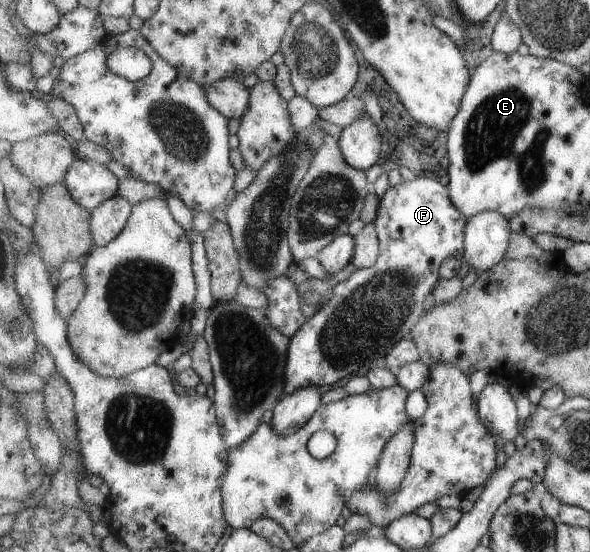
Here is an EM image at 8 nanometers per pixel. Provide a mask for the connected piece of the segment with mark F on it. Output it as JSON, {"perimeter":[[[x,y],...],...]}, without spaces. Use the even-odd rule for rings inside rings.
{"perimeter":[[[419,178],[412,182],[401,181],[400,184],[391,186],[387,189],[384,195],[380,198],[379,211],[374,221],[378,236],[380,239],[380,256],[374,266],[368,268],[358,268],[358,270],[344,282],[334,285],[334,296],[324,305],[313,317],[308,318],[307,323],[301,327],[299,331],[290,339],[291,344],[288,351],[288,364],[285,366],[285,387],[284,393],[290,394],[298,389],[317,386],[325,387],[325,385],[335,385],[337,381],[345,381],[348,377],[355,375],[357,369],[361,369],[363,365],[369,365],[369,361],[387,357],[392,351],[392,347],[399,344],[401,340],[407,338],[412,339],[412,327],[420,320],[420,317],[425,313],[425,297],[432,293],[436,288],[437,280],[440,277],[440,267],[447,257],[458,257],[462,259],[465,255],[465,236],[466,227],[468,225],[468,217],[461,213],[460,209],[453,203],[450,196],[450,187],[443,185],[441,182],[429,179]]]}

